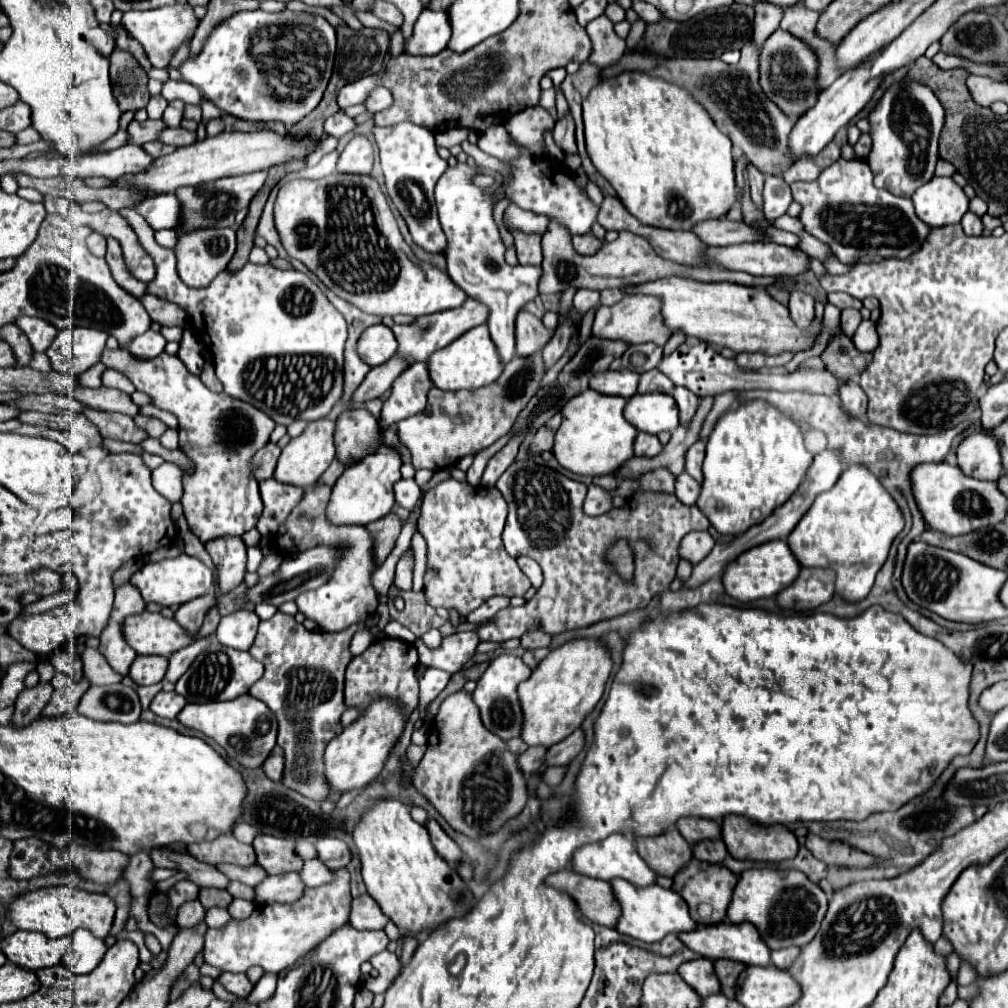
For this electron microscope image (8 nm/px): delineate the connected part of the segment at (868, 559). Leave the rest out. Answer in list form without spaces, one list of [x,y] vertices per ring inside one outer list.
[[[848,467],[838,483],[816,497],[808,513],[788,537],[788,547],[802,567],[832,567],[836,573],[836,595],[846,603],[862,601],[884,565],[894,537],[902,531],[904,517],[900,507],[882,487],[882,483],[866,469]]]

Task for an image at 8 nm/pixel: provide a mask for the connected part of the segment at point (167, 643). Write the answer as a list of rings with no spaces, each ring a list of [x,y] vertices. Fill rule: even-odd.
[[[150,611],[126,617],[122,623],[122,635],[138,655],[168,657],[192,643],[192,639],[174,619],[166,619],[160,613]]]

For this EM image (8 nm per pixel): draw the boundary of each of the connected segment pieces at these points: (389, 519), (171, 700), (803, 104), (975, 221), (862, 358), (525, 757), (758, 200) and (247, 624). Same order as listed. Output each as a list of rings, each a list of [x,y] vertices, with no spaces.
[[[388,513],[384,519],[368,523],[368,529],[376,539],[376,563],[380,565],[394,549],[396,539],[398,539],[400,529],[402,529],[402,521],[396,513]]]
[[[160,691],[154,699],[152,699],[152,703],[150,703],[150,711],[154,711],[156,715],[160,715],[160,717],[168,717],[168,719],[174,719],[180,711],[182,711],[182,707],[186,705],[186,699],[182,697],[182,695],[178,695],[178,693],[166,693],[166,691]]]
[[[776,29],[760,51],[760,87],[768,99],[782,107],[788,117],[802,117],[818,101],[818,55],[802,39],[784,29]]]
[[[966,213],[964,219],[962,219],[962,227],[964,227],[964,233],[966,235],[982,235],[984,233],[984,225],[982,225],[982,219],[974,213]]]
[[[840,333],[828,343],[828,347],[822,353],[822,359],[824,359],[828,371],[832,371],[836,377],[854,379],[870,365],[872,353],[858,351],[854,347],[852,339]]]
[[[530,747],[528,751],[524,751],[522,755],[518,755],[518,765],[520,769],[530,775],[534,771],[538,771],[542,765],[544,765],[544,759],[546,759],[546,747]]]
[[[748,165],[748,183],[750,183],[752,201],[756,203],[758,209],[762,209],[762,185],[764,185],[764,175],[762,175],[754,165]]]
[[[248,609],[234,611],[226,617],[222,617],[222,621],[216,629],[216,639],[222,645],[228,645],[232,649],[248,651],[256,637],[258,623],[260,623],[260,617],[254,611],[248,611]]]

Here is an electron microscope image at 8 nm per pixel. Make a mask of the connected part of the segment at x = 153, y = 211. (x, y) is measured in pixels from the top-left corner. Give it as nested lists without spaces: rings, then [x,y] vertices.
[[[158,195],[146,199],[136,209],[152,229],[174,229],[178,223],[178,197],[176,195]]]

